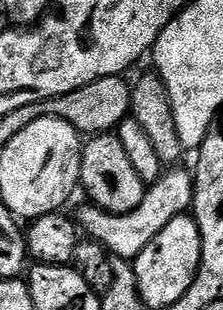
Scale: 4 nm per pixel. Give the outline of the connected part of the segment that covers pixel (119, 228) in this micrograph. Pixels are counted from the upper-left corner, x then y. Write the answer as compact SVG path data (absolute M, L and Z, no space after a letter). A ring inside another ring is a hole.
M173 167L145 190L143 203L130 213L108 213L92 203L85 203L79 216L79 229L86 238L98 241L103 248L108 249L115 257L135 259L171 223L171 219L188 214L193 208L193 173L190 170Z

